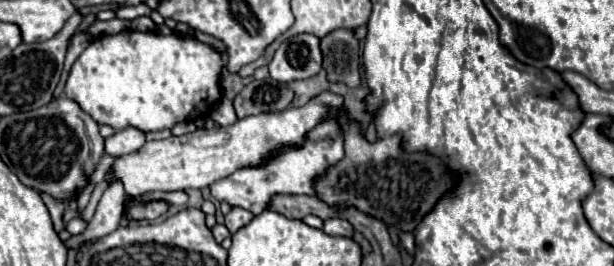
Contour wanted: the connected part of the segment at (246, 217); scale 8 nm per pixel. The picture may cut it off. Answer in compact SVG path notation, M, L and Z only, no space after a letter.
M231 208L231 212L225 216L225 226L229 228L229 232L237 232L239 228L243 228L245 224L249 224L253 220L253 214L249 210L243 208Z

